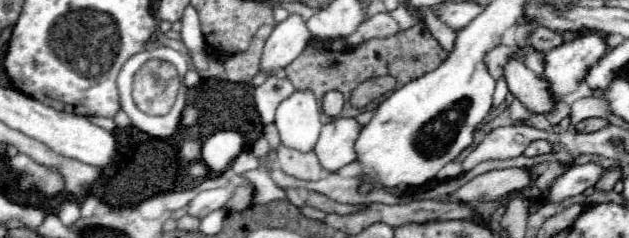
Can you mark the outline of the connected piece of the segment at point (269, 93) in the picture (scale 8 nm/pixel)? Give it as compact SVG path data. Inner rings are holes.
M271 76L265 84L255 88L253 98L255 98L255 106L259 110L263 124L273 122L273 116L275 116L279 102L285 100L287 96L291 96L291 92L295 92L293 84L287 78L277 78L277 76Z

